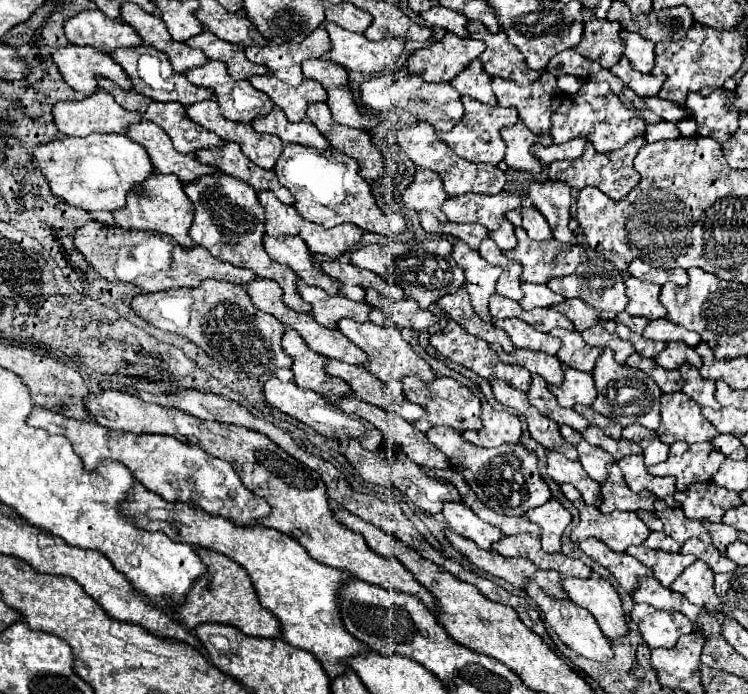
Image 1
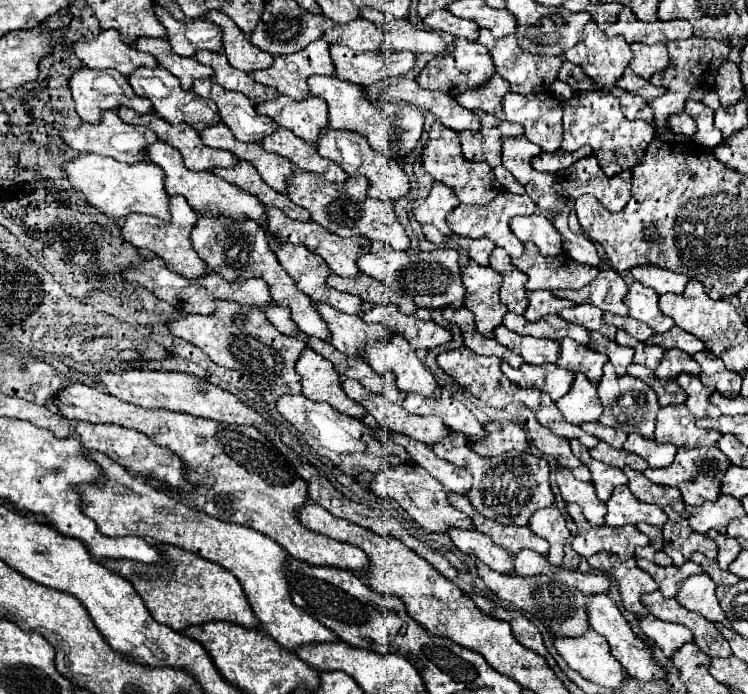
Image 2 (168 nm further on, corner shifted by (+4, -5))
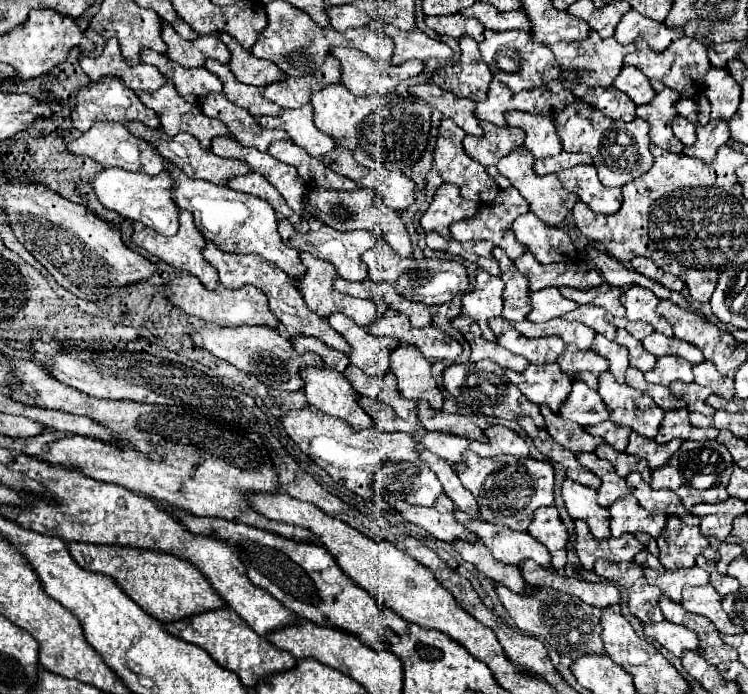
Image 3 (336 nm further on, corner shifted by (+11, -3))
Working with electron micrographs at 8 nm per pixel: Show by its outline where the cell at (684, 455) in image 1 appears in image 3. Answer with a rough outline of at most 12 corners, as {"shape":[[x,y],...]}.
{"shape":[[716,440],[684,442],[652,470],[652,488],[684,508],[728,500],[732,456]]}

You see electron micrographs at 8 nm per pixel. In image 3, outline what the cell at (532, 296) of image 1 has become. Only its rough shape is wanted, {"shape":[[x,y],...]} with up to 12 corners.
{"shape":[[558,288],[530,294],[530,322],[564,316],[578,304]]}

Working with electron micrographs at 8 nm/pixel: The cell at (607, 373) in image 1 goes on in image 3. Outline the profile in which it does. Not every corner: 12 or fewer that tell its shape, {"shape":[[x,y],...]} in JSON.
{"shape":[[600,374],[614,424],[656,436],[664,410],[648,394]]}

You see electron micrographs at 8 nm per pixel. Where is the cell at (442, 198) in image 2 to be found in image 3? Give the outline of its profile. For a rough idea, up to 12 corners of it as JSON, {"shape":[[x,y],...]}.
{"shape":[[444,182],[420,218],[422,228],[452,238],[450,224],[468,220],[480,202]]}

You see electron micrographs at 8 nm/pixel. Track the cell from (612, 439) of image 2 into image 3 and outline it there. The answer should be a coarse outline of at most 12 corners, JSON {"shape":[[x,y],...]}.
{"shape":[[610,420],[588,426],[590,434],[604,438],[614,450],[624,452],[630,428]]}

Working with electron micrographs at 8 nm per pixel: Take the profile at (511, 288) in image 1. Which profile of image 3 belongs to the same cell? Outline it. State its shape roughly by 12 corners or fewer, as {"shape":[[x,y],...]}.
{"shape":[[514,262],[500,264],[506,284],[502,318],[526,320],[532,310],[528,278]]}

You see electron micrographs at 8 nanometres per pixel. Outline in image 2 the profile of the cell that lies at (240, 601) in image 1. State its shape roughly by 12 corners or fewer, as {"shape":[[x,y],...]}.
{"shape":[[163,544],[175,566],[101,562],[183,632],[259,622],[223,566]]}

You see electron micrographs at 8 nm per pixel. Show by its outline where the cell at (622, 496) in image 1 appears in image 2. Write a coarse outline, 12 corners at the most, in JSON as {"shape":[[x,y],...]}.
{"shape":[[627,486],[607,500],[605,524],[647,522],[661,528],[667,514],[639,502]]}

